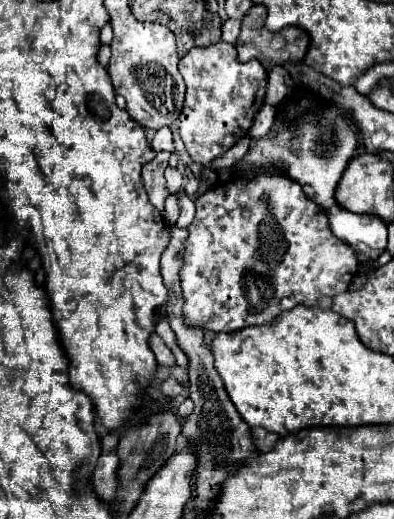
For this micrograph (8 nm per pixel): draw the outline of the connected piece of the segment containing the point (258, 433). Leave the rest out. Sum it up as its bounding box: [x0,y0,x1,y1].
[252,428,278,454]

